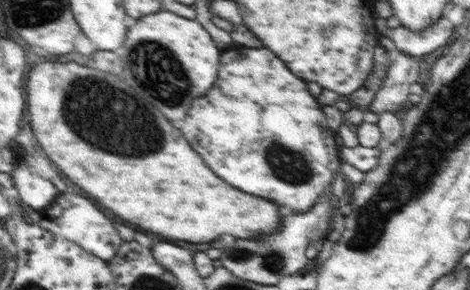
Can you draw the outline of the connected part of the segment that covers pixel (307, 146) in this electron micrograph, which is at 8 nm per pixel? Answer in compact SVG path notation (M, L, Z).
M238 44L220 55L218 79L204 97L192 101L190 111L180 123L180 131L206 165L226 183L302 213L314 207L314 201L318 201L340 172L336 133L329 128L321 106L310 95L306 83L290 73L272 51Z

